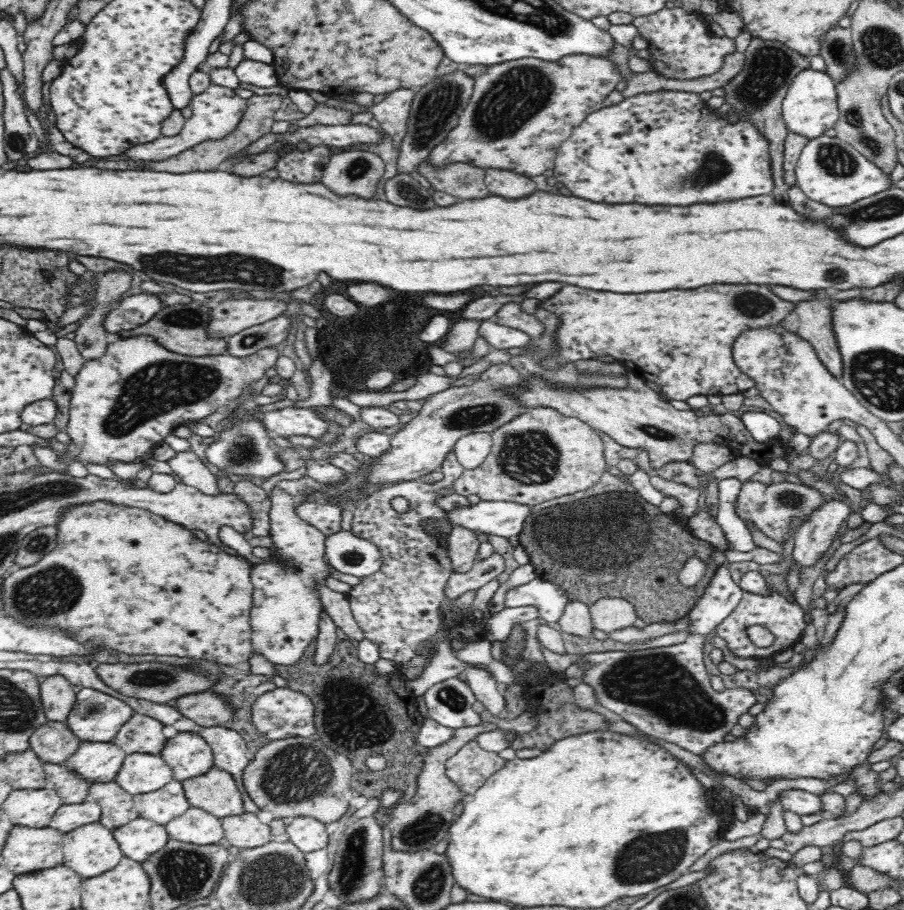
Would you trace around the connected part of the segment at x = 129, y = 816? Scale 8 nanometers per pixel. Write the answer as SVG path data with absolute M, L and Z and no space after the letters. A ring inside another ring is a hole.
M115 780L90 783L87 798L101 806L99 822L109 829L120 828L140 817L134 795L120 788Z

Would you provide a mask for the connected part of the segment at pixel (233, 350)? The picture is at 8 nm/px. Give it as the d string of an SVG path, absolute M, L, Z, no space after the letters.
M284 314L251 326L227 337L228 350L232 356L246 356L268 347L276 347L284 342L291 330L292 319Z

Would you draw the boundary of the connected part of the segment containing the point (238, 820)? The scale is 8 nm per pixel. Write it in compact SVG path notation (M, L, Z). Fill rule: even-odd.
M244 812L221 818L225 841L238 848L256 848L270 842L270 827L263 824L256 814Z

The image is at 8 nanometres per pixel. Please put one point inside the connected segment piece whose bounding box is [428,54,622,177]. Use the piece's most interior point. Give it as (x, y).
(520, 111)

